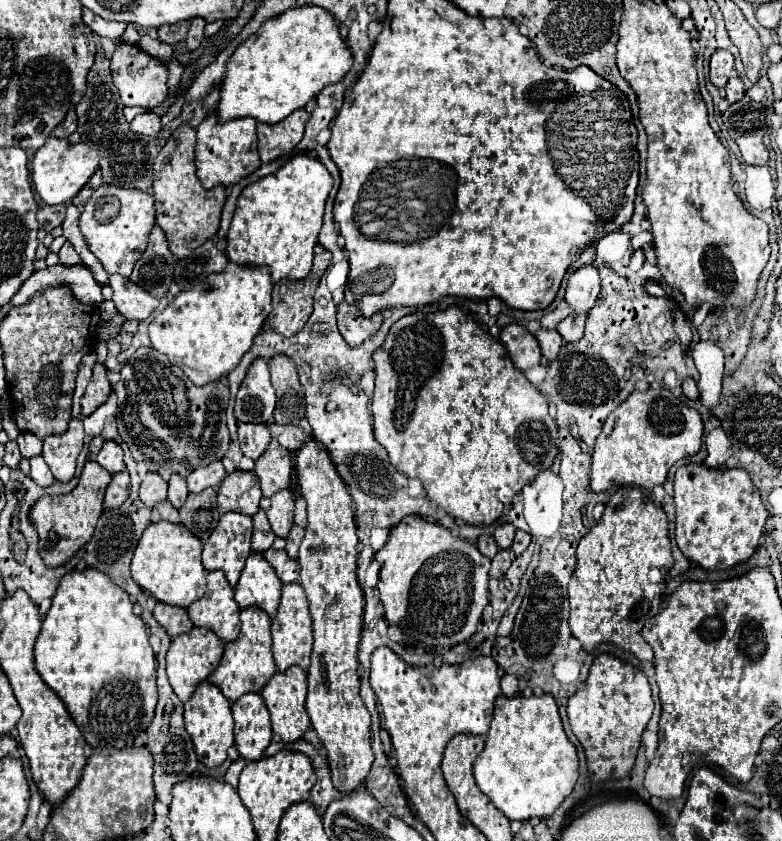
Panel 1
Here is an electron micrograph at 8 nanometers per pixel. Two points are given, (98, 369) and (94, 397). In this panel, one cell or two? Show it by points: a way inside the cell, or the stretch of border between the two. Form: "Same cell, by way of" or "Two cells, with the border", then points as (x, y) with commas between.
Same cell, by way of (97, 396)

